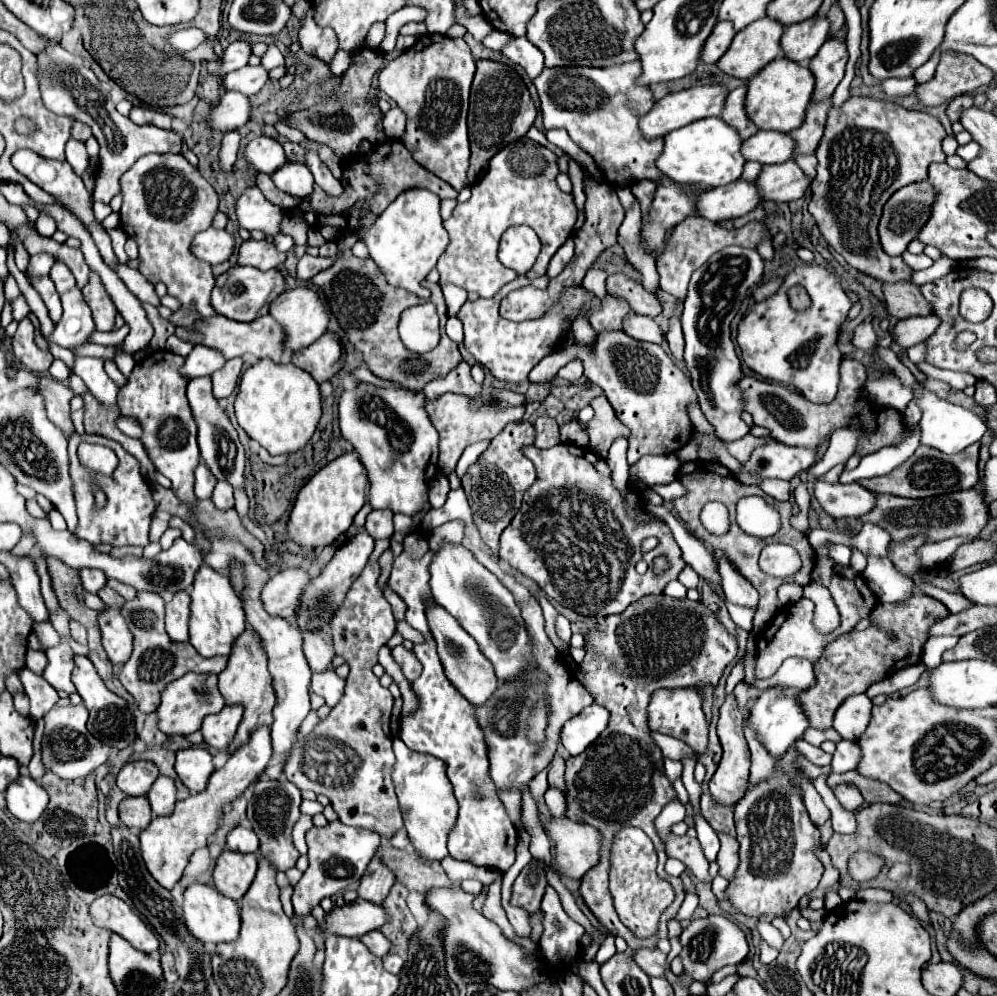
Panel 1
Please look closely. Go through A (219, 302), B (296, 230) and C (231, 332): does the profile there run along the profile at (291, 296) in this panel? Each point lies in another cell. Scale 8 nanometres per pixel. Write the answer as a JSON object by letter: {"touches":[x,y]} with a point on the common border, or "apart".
{"A":{"touches":[273,299]},"B":"apart","C":{"touches":[281,327]}}

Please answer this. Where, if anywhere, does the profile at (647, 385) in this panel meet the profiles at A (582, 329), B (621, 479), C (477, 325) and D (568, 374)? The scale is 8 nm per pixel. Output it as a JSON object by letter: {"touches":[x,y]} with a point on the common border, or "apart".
{"A":{"touches":[587,345]},"B":{"touches":[626,453]},"C":{"touches":[541,360]},"D":{"touches":[582,365]}}

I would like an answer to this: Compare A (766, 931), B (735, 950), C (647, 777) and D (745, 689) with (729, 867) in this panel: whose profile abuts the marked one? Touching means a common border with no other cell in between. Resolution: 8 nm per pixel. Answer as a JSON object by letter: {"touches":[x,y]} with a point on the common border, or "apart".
{"A":"apart","B":"apart","C":"apart","D":"apart"}

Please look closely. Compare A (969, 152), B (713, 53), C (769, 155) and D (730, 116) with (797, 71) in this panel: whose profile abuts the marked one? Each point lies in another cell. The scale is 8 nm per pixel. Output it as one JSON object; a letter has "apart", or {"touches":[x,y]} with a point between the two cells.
{"A":"apart","B":"apart","C":{"touches":[774,130]},"D":{"touches":[745,111]}}

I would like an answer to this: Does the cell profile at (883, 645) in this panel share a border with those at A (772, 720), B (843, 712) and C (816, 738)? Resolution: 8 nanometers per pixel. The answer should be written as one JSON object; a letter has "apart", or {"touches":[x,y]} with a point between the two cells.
{"A":{"touches":[802,708]},"B":{"touches":[842,703]},"C":{"touches":[819,729]}}

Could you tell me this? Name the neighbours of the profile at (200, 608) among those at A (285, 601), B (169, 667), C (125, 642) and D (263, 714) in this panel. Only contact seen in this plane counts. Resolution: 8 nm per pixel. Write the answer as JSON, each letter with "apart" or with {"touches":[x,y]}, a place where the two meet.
{"A":"apart","B":{"touches":[202,655]},"C":"apart","D":{"touches":[236,639]}}

